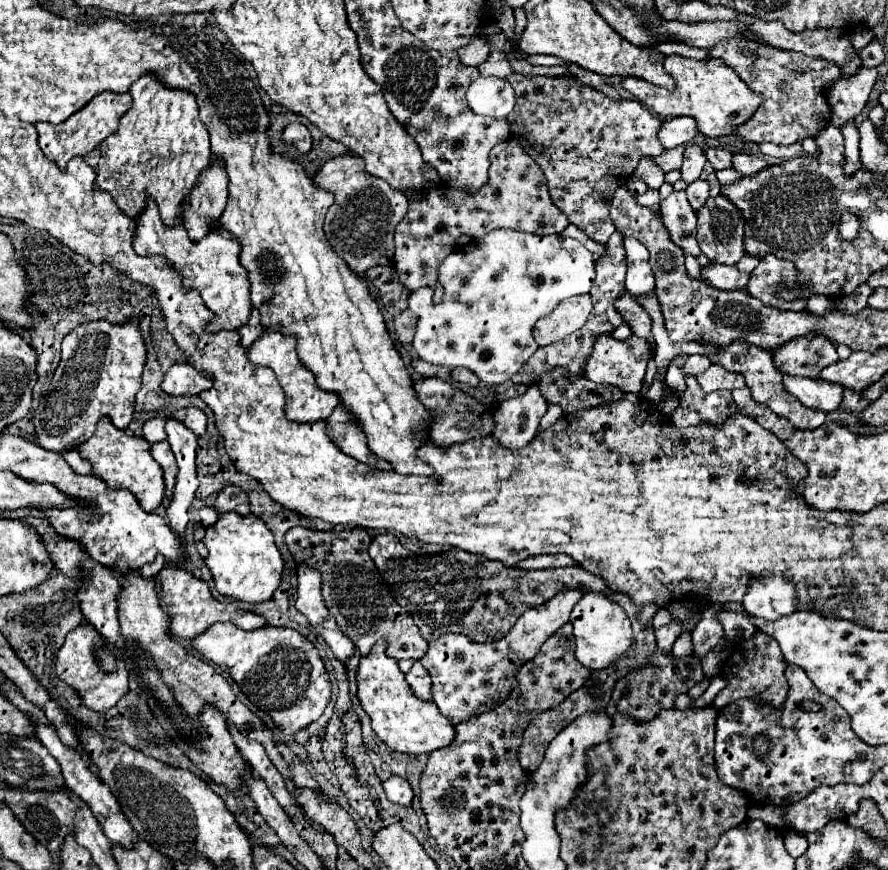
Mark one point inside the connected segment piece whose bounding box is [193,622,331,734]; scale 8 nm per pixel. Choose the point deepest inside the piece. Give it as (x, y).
(281, 671)

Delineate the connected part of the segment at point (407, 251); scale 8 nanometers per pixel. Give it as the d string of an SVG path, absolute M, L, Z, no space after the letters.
M505 140L497 144L489 152L491 168L489 168L489 182L477 192L477 194L465 194L459 190L443 190L439 186L435 192L429 192L427 198L415 202L409 202L409 212L401 224L397 224L395 230L395 268L399 274L399 280L405 288L417 290L421 286L433 286L437 278L437 266L439 262L455 250L455 240L461 234L467 234L469 238L481 238L487 232L495 228L511 228L521 232L533 232L533 234L559 234L567 224L567 216L553 204L549 192L547 192L547 180L537 166L537 162L521 148L519 140Z

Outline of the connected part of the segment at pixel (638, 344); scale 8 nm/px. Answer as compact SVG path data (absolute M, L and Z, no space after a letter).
M601 334L593 346L589 360L587 360L585 378L593 380L597 384L613 384L613 386L621 388L623 392L635 392L637 394L641 390L647 360L649 360L649 346L643 338L631 336L627 342L617 342L611 334Z

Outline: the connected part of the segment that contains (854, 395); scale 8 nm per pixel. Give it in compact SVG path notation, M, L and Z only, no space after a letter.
M845 390L843 394L843 404L847 410L853 410L857 414L861 414L867 406L869 406L869 400L861 396L861 392L853 392L853 390Z

